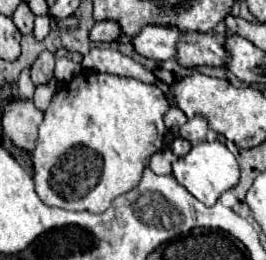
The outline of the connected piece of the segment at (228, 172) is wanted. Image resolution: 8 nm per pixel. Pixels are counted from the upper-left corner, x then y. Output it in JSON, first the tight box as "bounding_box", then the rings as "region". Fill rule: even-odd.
{"bounding_box":[173,141,239,205],"region":[[[203,141],[173,163],[173,175],[193,197],[197,197],[205,205],[213,205],[223,191],[237,185],[239,163],[221,141]]]}

